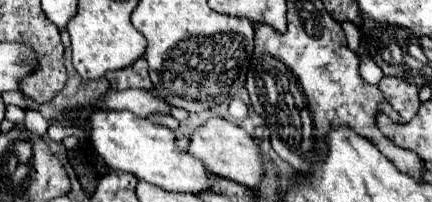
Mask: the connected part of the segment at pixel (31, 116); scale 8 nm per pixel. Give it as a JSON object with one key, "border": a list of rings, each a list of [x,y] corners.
{"border":[[[27,108],[27,110],[25,110],[25,128],[27,128],[29,132],[33,132],[35,136],[45,138],[47,128],[49,128],[49,122],[47,122],[37,110]]]}

